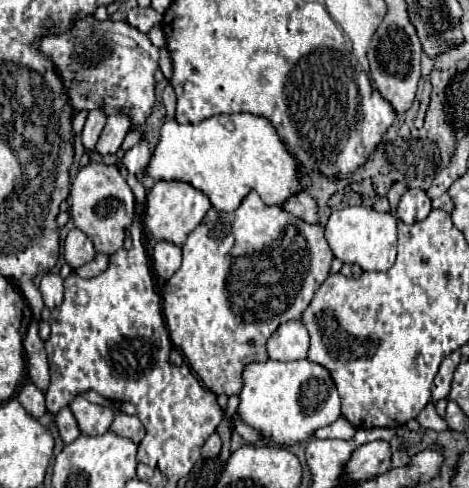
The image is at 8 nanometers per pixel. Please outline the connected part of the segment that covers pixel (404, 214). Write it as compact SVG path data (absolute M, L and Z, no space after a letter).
M407 189L405 195L399 201L397 217L405 225L413 225L417 221L423 221L431 211L431 199L423 189Z

